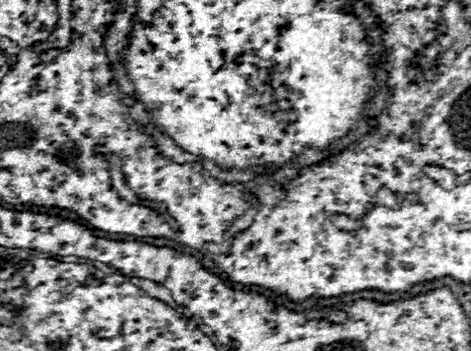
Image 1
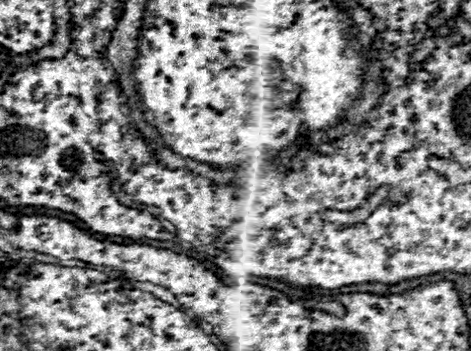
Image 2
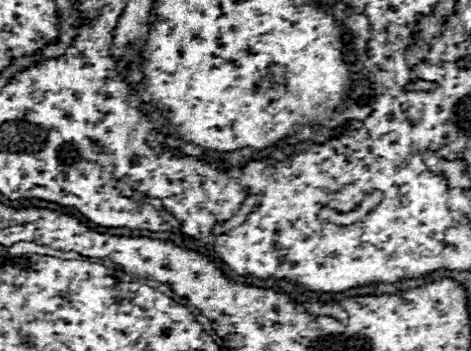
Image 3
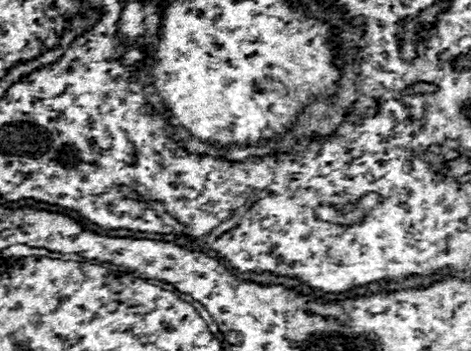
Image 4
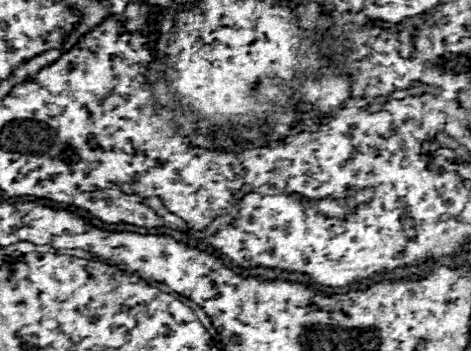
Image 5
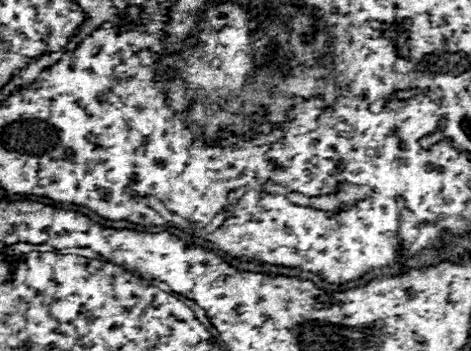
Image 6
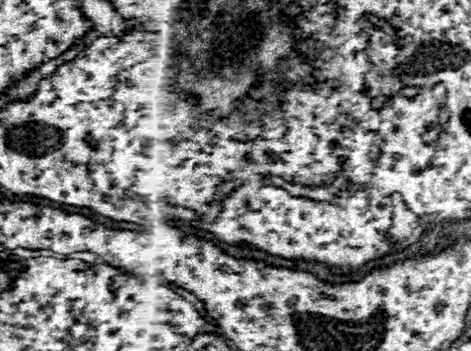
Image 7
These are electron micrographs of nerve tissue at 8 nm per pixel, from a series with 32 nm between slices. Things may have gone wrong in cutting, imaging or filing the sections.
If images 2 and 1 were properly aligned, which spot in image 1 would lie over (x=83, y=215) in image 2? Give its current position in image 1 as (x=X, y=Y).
(x=83, y=210)

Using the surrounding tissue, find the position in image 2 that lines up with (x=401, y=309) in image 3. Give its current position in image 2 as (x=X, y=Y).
(x=400, y=305)

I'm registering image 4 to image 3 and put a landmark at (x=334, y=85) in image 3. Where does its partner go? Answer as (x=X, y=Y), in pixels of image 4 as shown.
(x=334, y=88)

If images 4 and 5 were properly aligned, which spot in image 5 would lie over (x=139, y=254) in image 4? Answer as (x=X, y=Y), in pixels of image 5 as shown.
(x=137, y=252)

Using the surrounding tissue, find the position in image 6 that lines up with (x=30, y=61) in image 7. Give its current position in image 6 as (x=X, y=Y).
(x=31, y=56)

